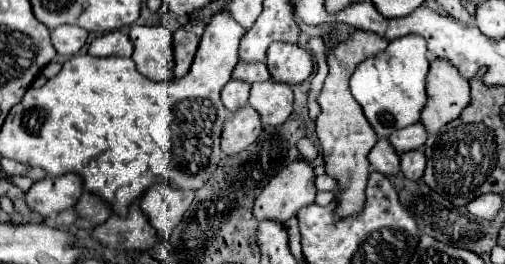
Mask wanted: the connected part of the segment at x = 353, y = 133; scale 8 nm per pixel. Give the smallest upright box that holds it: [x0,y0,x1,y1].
[315,28,389,216]

